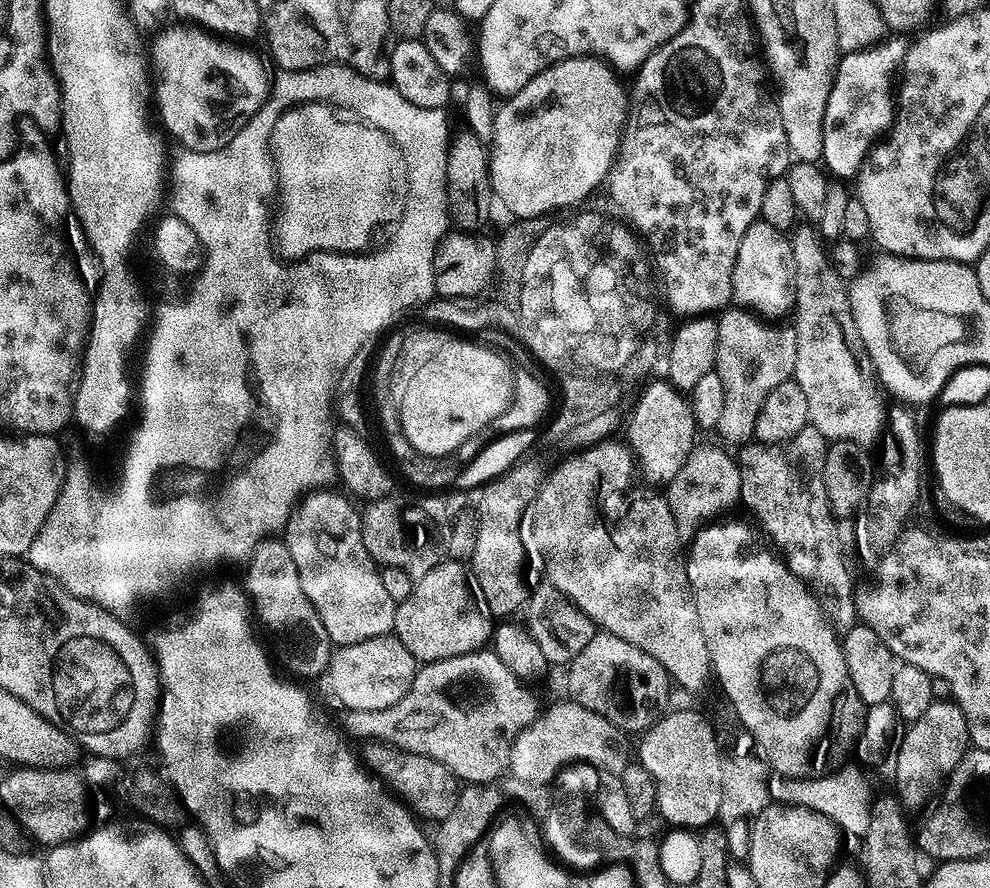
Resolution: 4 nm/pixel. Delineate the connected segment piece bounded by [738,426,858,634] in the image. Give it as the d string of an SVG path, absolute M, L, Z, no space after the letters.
M811 426L798 430L798 434L787 444L765 446L759 442L749 442L739 449L738 463L741 474L741 505L745 505L760 519L760 524L772 535L776 544L800 544L804 552L809 552L816 559L816 576L822 587L833 592L836 600L825 601L824 608L831 627L843 634L858 622L854 599L854 583L844 562L844 552L836 541L838 517L832 513L830 502L826 498L826 486L822 482L822 466L826 462L826 450L829 441L818 429Z

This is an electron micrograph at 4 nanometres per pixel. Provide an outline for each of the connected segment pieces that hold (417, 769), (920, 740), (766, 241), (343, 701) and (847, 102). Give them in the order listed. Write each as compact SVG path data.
M368 742L361 748L364 749L358 752L358 756L363 767L391 795L403 801L417 817L425 816L428 820L439 822L450 814L450 810L456 805L458 784L452 771L442 766L442 762L434 762L434 758L426 758L422 754L414 754L379 742Z
M955 702L947 703L932 703L922 718L907 725L908 733L900 740L900 749L896 752L894 792L905 809L920 808L932 795L935 797L941 791L946 774L958 766L969 747L968 719Z
M757 222L742 234L742 246L734 262L732 299L739 307L764 318L776 318L793 307L793 273L790 271L792 242L774 226Z
M379 636L366 638L360 642L337 647L332 654L332 660L326 669L328 688L332 696L341 704L341 709L354 710L382 710L386 706L394 706L410 690L416 677L418 662L402 646L402 642L395 636Z
M888 38L873 44L871 48L845 52L839 57L832 77L830 98L826 102L822 130L822 164L833 177L855 177L864 157L872 151L882 134L892 127L894 77L903 65L905 47L905 41Z

